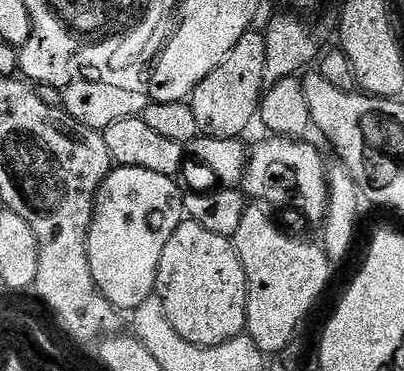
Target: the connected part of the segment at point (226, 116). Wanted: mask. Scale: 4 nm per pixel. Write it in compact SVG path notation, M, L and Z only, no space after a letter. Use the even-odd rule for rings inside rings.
M253 30L246 32L244 38L240 38L240 42L236 42L236 46L232 46L228 58L224 58L224 62L220 62L220 66L216 66L216 70L212 70L212 74L208 74L208 78L204 78L204 82L195 86L194 93L189 96L188 102L192 106L192 114L196 114L196 126L201 135L211 136L217 140L232 140L241 137L242 131L248 125L252 115L260 112L264 91L265 57L265 35Z

